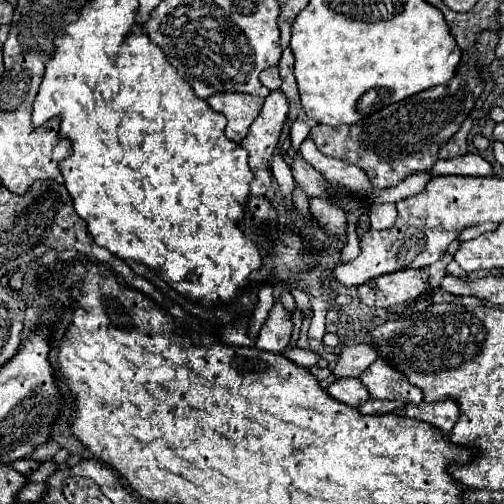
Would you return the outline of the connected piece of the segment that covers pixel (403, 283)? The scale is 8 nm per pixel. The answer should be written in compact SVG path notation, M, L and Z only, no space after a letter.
M402 270L392 272L358 286L358 296L362 304L374 308L388 308L394 304L402 304L406 300L418 298L424 290L428 290L428 272L420 270Z

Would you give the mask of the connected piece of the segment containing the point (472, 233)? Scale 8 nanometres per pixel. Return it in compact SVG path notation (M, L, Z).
M488 222L474 227L466 228L459 234L457 240L463 242L466 240L476 238L485 232L496 230L498 226L498 223Z

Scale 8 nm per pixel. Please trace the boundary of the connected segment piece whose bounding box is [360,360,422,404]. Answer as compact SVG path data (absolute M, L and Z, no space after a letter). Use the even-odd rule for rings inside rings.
M376 360L364 374L360 374L360 382L366 386L372 398L382 400L402 400L410 404L422 402L422 392L412 386L396 368L388 366L386 360Z

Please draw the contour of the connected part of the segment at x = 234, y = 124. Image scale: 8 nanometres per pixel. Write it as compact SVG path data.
M214 94L208 98L208 104L226 116L228 126L226 126L226 136L240 144L246 134L250 124L256 120L256 116L260 114L262 106L264 106L264 98L260 96L250 96L250 94Z

